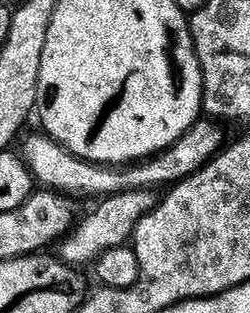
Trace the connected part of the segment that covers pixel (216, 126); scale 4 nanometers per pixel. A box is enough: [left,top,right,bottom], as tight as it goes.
[21,120,225,196]

